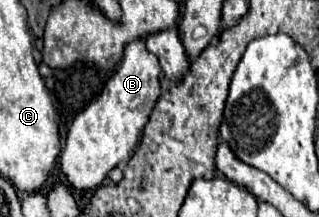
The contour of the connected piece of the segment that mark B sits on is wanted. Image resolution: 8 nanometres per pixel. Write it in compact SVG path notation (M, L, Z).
M133 40L131 44L127 44L121 64L107 80L99 98L75 116L67 132L67 144L60 153L59 166L73 188L97 188L111 168L133 156L137 138L143 132L149 114L161 94L159 78L159 60L155 58L155 54L147 52L143 40Z

